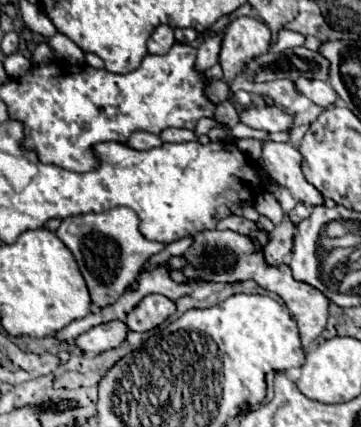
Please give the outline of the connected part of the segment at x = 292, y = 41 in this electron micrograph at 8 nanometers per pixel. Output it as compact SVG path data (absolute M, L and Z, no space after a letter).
M280 29L278 31L278 41L272 45L274 51L284 51L284 49L292 49L292 47L300 47L304 43L304 35L290 31L290 29Z

